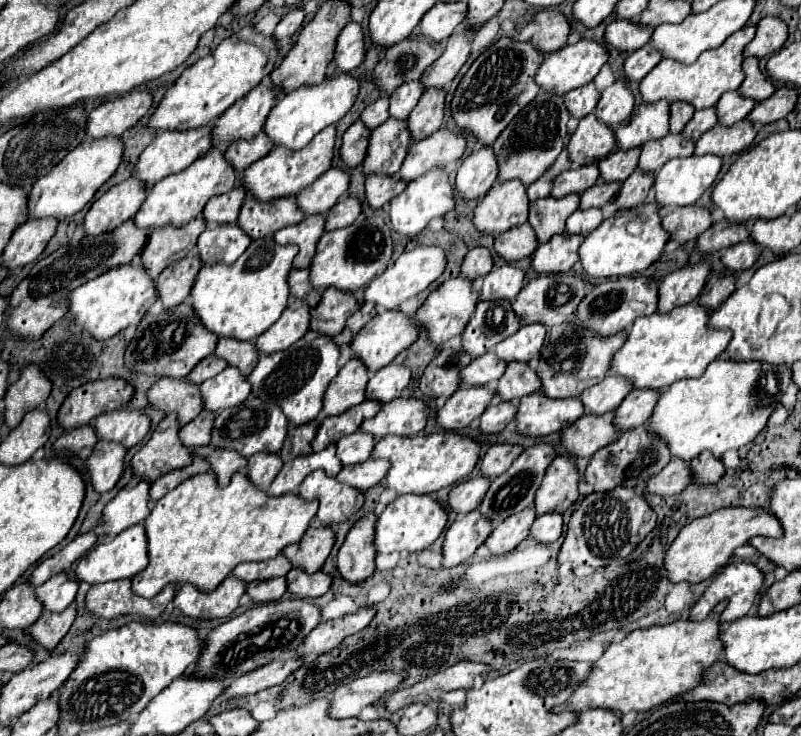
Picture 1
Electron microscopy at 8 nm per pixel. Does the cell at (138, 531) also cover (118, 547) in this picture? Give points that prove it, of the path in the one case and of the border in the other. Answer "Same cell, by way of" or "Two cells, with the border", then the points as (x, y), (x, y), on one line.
Same cell, by way of (127, 535)

